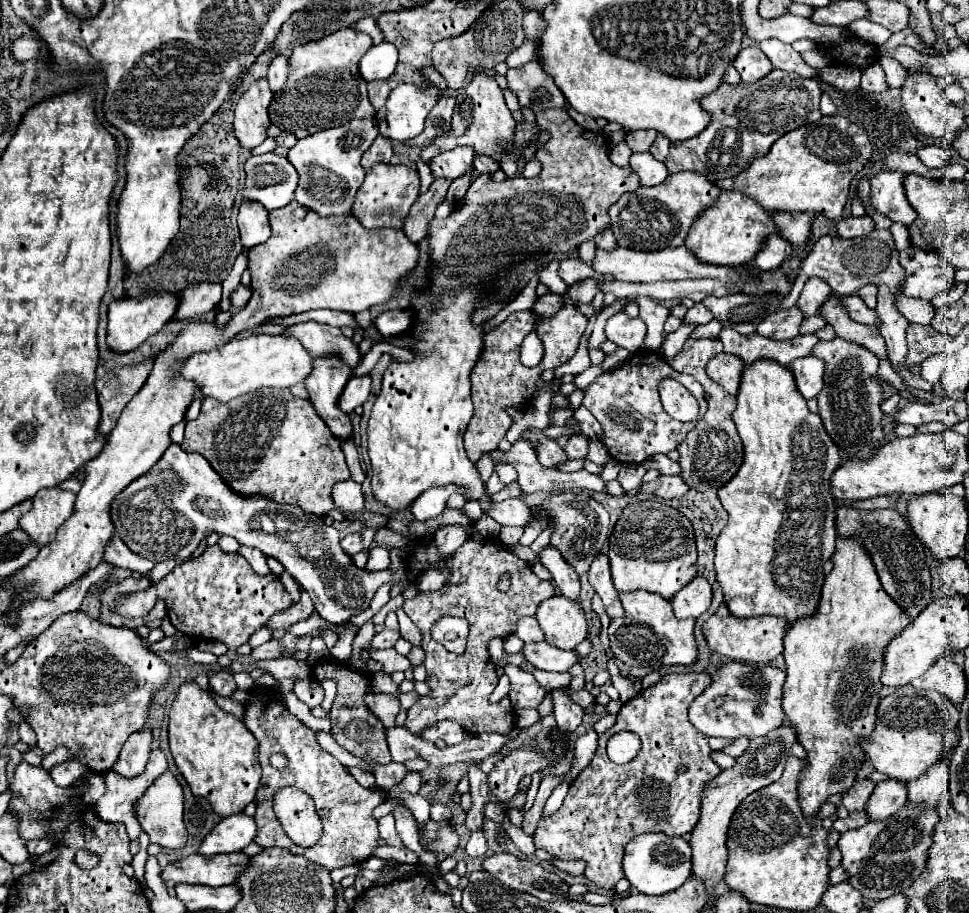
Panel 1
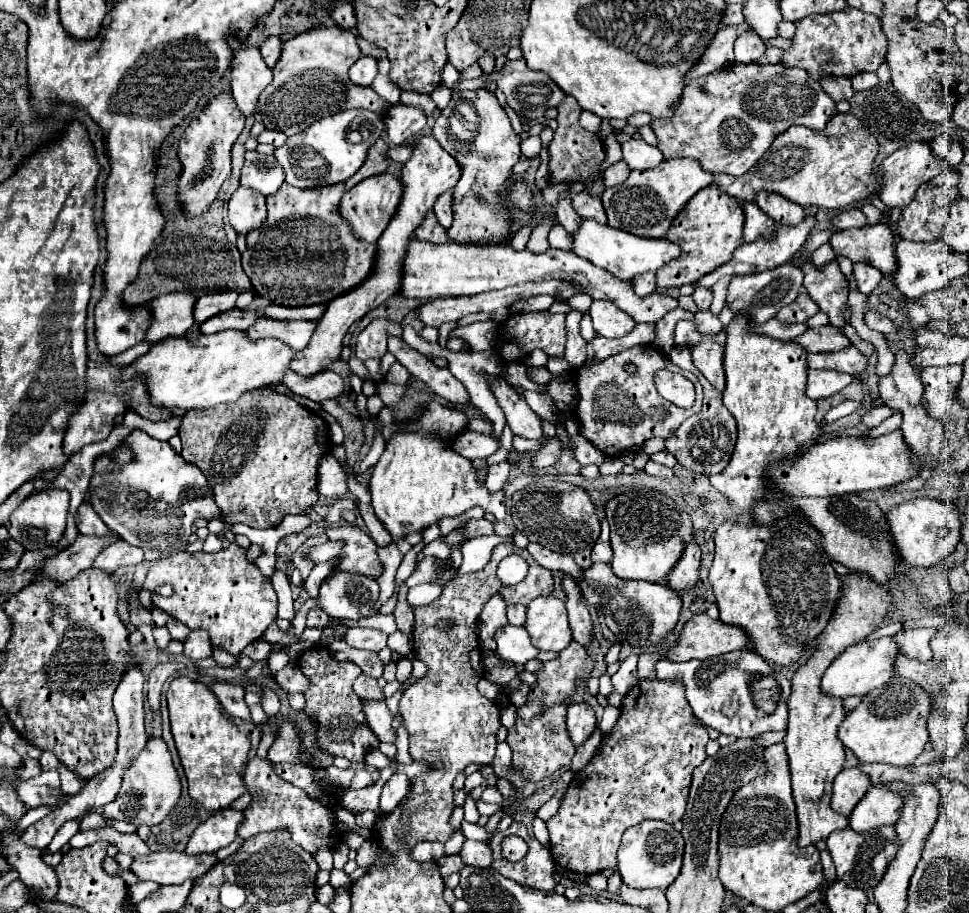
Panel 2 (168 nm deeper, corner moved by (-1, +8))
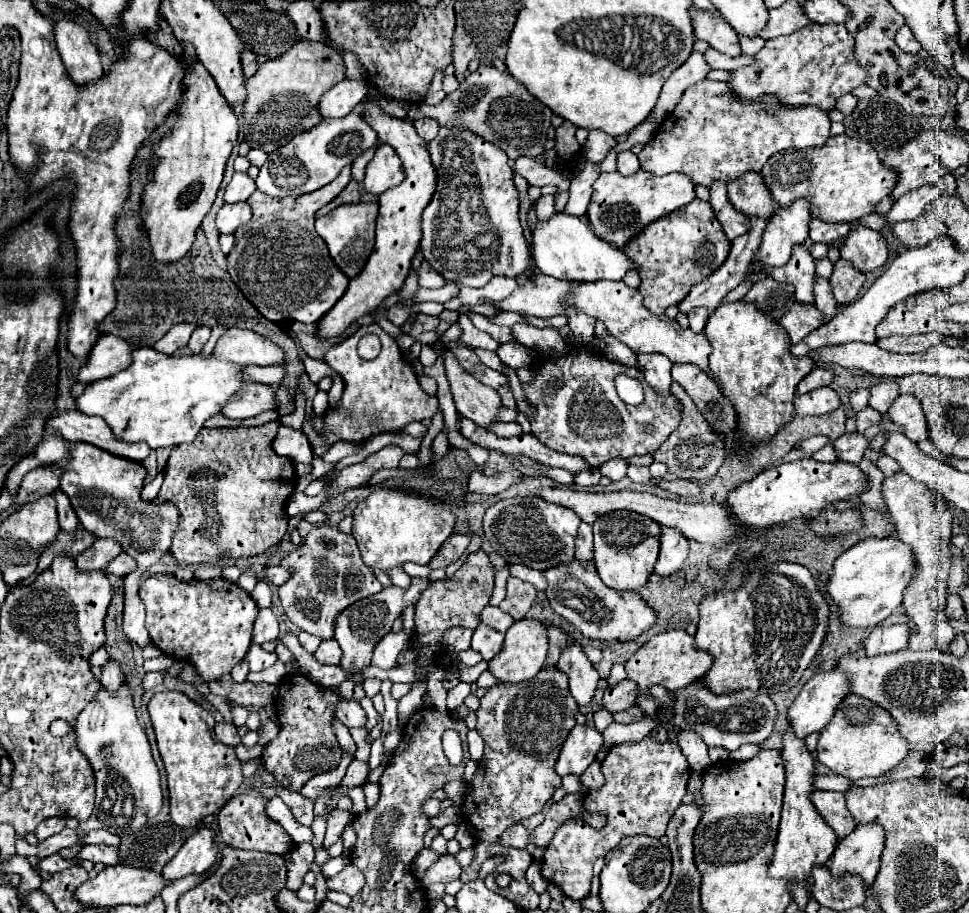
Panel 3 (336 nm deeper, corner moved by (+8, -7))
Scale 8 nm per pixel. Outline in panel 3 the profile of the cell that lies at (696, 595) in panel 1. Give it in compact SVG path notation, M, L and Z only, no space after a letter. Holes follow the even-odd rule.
M661 526L661 550L655 564L655 572L659 576L669 576L677 572L683 566L687 552L689 552L689 546L685 536L681 536L681 532L677 532L675 528Z

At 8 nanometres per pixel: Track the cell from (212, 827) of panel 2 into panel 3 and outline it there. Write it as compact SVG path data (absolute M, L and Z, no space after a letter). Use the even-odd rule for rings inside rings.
M201 828L197 834L185 840L185 844L179 848L179 852L165 864L161 874L167 880L179 880L189 874L203 874L207 868L211 868L217 860L217 842L215 832L209 828Z

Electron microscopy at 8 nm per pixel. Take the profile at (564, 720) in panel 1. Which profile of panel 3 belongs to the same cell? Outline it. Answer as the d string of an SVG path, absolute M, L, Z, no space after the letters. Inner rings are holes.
M575 726L567 736L555 770L559 776L581 776L603 746L603 736L591 726Z

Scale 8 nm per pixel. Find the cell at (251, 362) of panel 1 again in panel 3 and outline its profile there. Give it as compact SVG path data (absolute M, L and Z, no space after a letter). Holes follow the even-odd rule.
M139 348L133 350L129 368L87 384L85 392L75 398L75 404L87 416L101 416L121 442L145 442L153 450L191 444L203 422L219 414L227 400L245 388L241 370L243 366L217 360L215 356L165 356L153 348Z

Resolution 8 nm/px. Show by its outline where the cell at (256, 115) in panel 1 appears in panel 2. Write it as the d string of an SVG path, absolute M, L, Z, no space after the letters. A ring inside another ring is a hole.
M230 39L230 45L234 49L230 79L232 97L240 113L250 117L256 113L260 93L272 81L272 69L268 69L268 65L262 61L262 55L256 47L246 47L236 39Z

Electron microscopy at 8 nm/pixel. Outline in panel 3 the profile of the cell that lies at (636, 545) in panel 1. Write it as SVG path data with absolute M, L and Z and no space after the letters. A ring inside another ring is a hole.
M629 510L609 512L593 524L593 562L599 578L613 590L639 590L647 584L659 556L661 526Z

